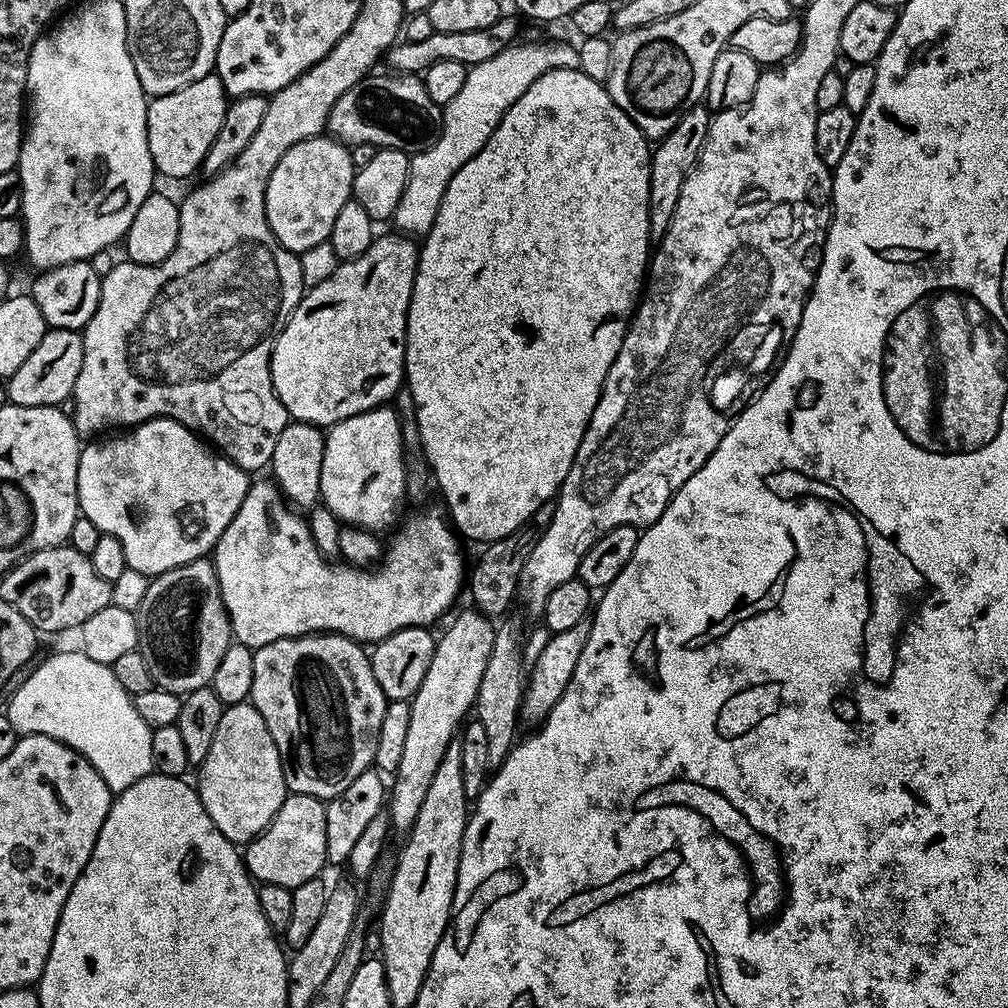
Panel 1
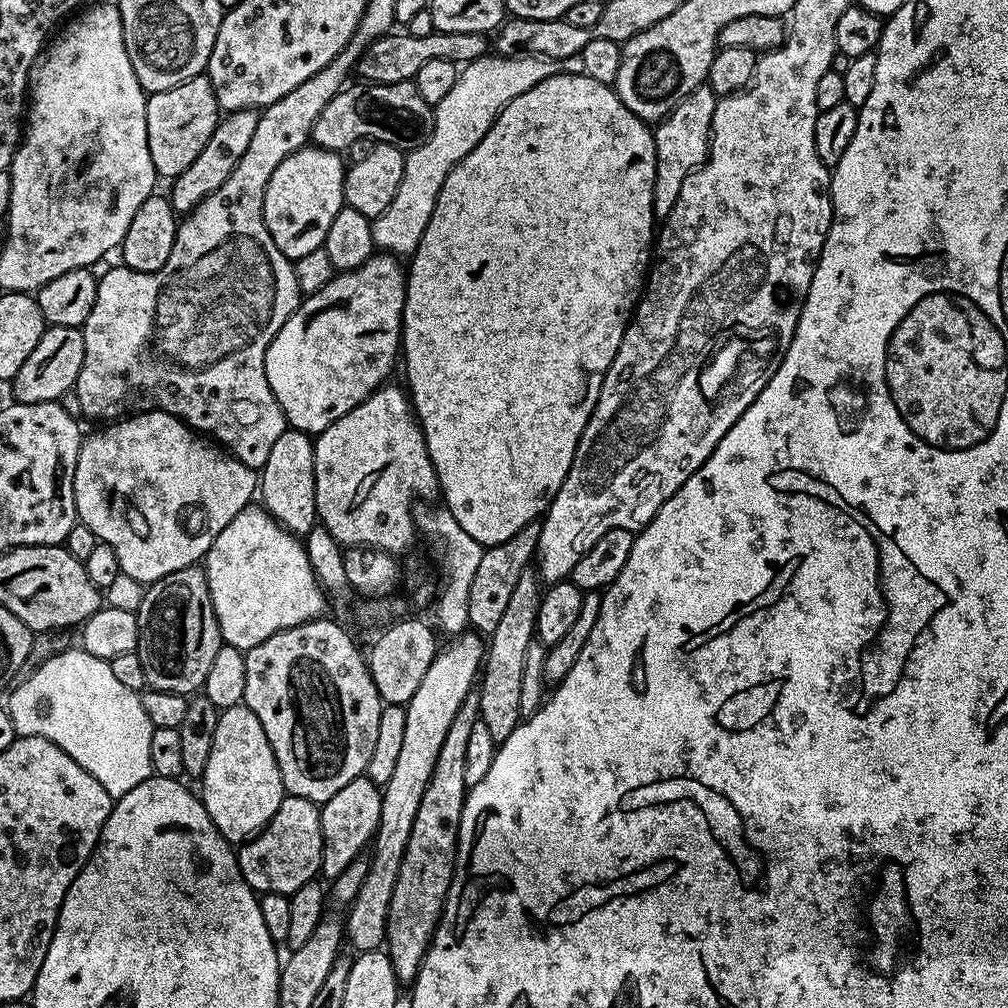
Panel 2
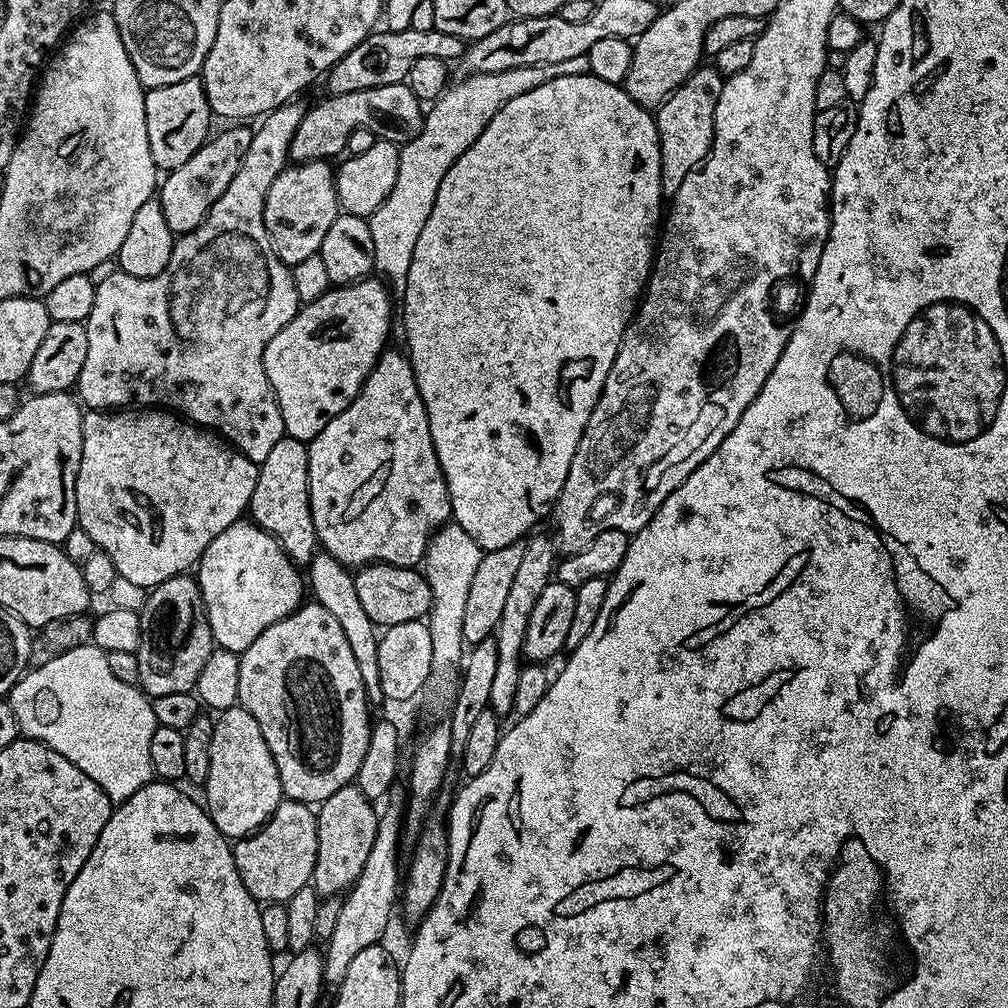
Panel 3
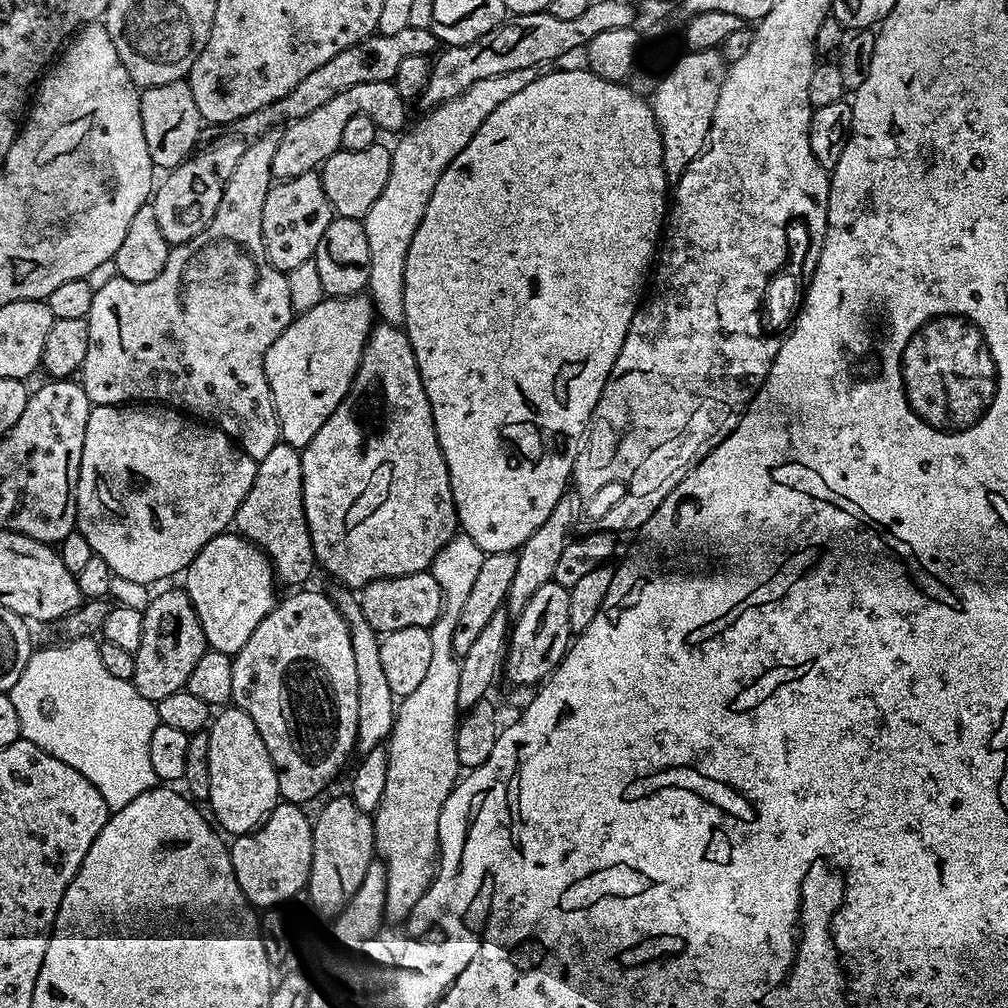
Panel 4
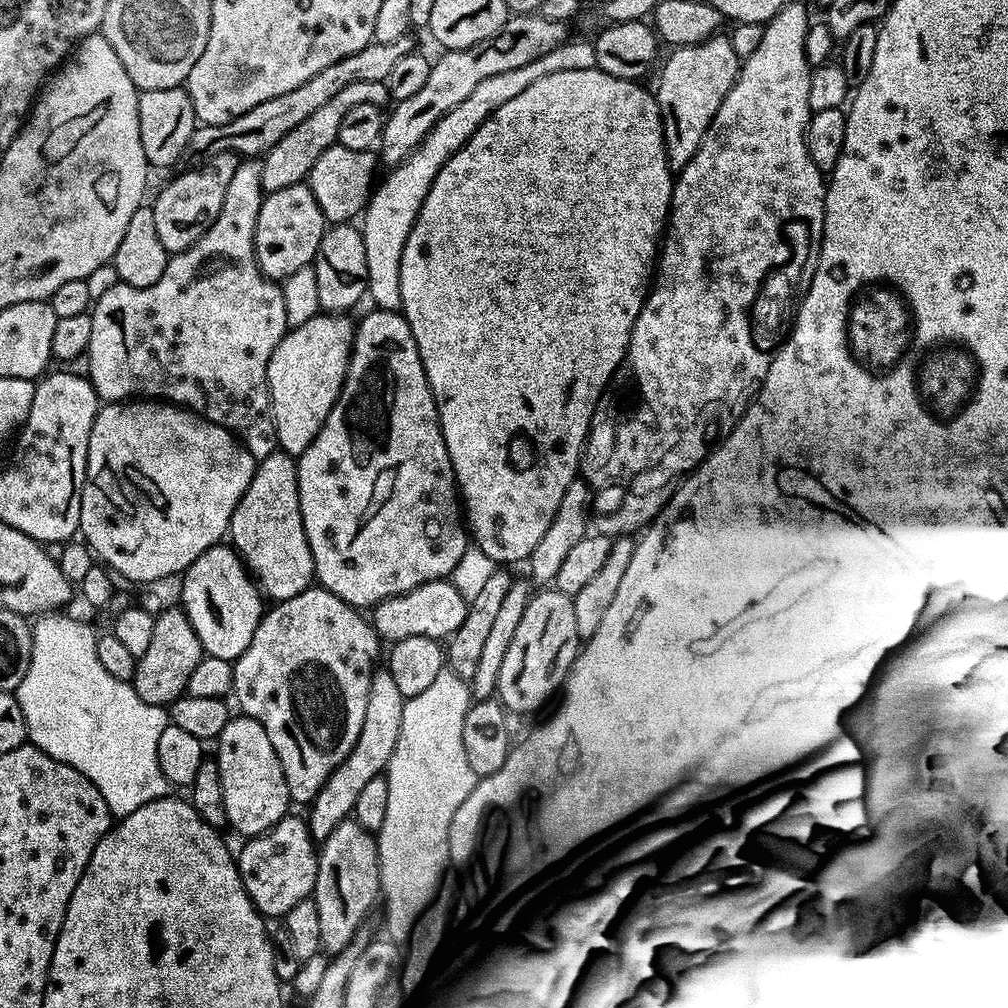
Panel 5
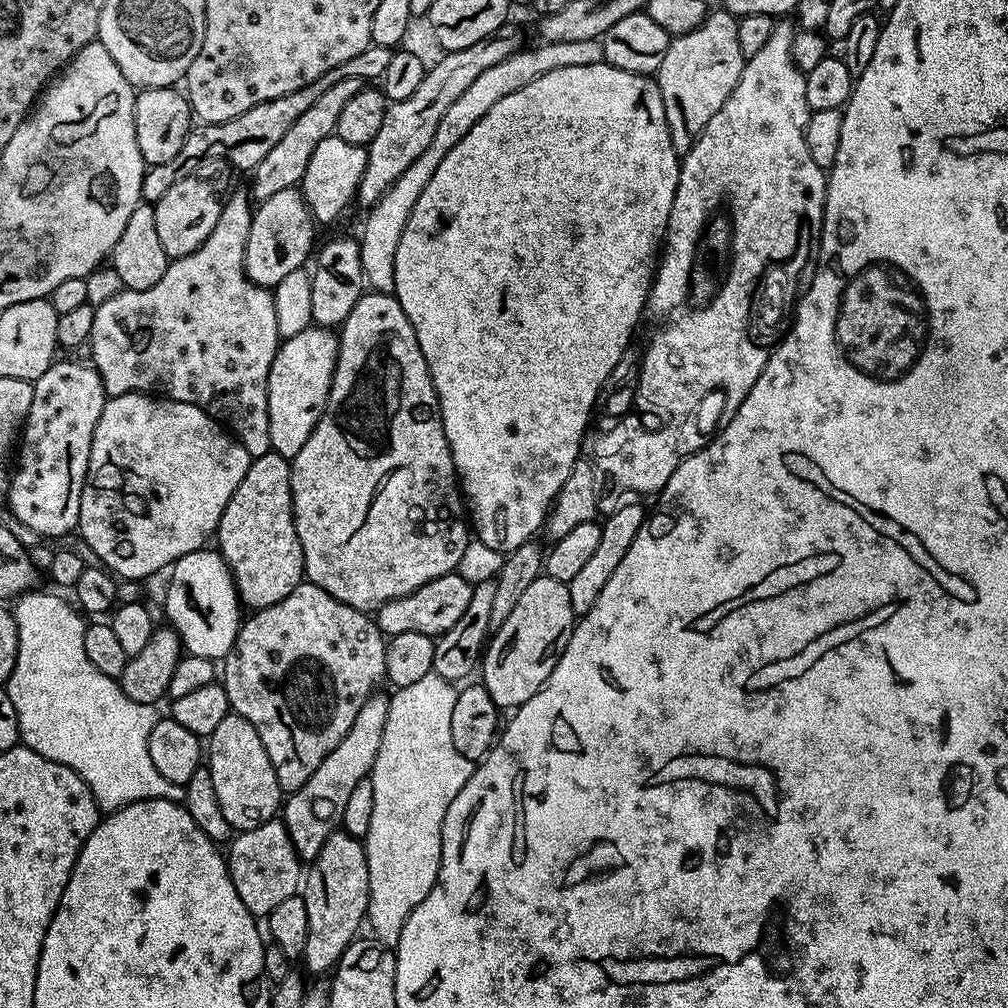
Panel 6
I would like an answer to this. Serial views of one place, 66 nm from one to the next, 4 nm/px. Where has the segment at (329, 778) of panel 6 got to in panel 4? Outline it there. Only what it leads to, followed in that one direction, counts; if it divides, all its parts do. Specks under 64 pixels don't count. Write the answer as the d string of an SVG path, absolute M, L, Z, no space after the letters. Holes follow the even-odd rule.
M336 586L336 589L331 589L330 595L342 618L348 623L350 646L354 646L354 666L358 669L358 730L355 751L365 754L381 747L391 736L398 704L386 682L386 674L382 670L381 637L372 629L370 622L364 620L357 593L351 588Z

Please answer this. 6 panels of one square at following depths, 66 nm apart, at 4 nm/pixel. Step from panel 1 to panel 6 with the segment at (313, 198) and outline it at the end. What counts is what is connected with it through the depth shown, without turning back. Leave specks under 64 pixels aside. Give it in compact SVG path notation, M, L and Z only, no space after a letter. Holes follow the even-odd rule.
M299 187L287 188L279 194L259 201L252 213L250 238L246 238L244 251L246 274L258 286L269 290L275 288L278 282L282 282L282 278L286 278L286 274L291 274L309 263L314 252L312 243L316 240L316 231L318 225L313 220L312 211L308 209Z

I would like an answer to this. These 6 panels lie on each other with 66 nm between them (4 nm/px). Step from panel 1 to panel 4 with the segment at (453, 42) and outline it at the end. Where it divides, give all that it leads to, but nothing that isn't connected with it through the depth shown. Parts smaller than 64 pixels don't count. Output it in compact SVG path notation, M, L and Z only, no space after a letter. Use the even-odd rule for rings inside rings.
M407 28L399 34L367 36L362 42L334 54L330 62L322 62L318 70L310 70L310 74L306 74L306 78L302 78L302 82L298 82L298 86L294 86L294 90L290 90L290 94L278 102L262 106L262 110L254 110L254 114L246 114L241 120L235 120L230 125L231 131L241 138L262 136L273 131L277 127L275 124L283 125L298 118L306 118L306 114L318 110L318 106L330 102L330 98L342 94L342 90L350 90L350 86L362 86L362 82L395 81L398 68L402 62L406 62L406 58L431 57L437 48L438 41L431 28Z

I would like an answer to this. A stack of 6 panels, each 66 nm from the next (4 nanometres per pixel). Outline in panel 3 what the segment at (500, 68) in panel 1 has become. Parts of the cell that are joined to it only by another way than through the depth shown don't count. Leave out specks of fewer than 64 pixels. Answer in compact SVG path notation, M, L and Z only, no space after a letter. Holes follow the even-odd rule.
M579 56L569 58L566 62L539 64L529 68L518 66L514 70L474 72L444 89L444 93L427 109L418 138L400 145L398 179L394 182L394 190L390 190L386 202L382 202L382 206L378 206L378 210L367 217L370 239L374 241L375 271L383 277L393 293L403 294L406 290L410 258L422 234L422 226L426 226L426 218L430 218L430 210L434 210L434 198L438 198L438 186L442 186L446 170L450 170L450 166L454 166L454 162L458 162L458 158L462 158L462 154L474 146L478 134L490 126L490 118L494 118L494 114L498 114L498 110L502 110L510 98L518 98L518 94L526 94L526 90L542 86L542 82L563 76L586 76L589 73L588 57Z

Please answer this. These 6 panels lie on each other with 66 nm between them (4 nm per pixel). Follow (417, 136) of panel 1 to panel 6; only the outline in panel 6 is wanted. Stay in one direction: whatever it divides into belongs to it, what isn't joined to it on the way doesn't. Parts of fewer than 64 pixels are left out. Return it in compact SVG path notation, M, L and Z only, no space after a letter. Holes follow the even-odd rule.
M342 78L342 82L330 86L330 90L326 90L326 94L322 94L322 98L318 98L314 106L310 106L310 110L300 115L298 122L294 122L294 126L290 126L290 130L286 130L285 136L278 141L278 146L274 146L274 150L270 150L270 154L266 154L266 158L262 158L262 162L258 162L258 166L251 173L250 196L253 201L265 200L282 190L299 185L301 178L306 174L306 162L310 162L310 154L314 154L322 138L335 133L343 106L358 94L361 88L362 81L358 78Z

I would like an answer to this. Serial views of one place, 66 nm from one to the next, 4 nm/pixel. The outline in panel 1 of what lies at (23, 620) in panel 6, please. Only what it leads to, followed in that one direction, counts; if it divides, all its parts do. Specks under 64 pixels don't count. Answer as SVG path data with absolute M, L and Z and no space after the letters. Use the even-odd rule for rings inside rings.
M68 654L44 656L40 665L22 686L18 686L11 700L6 704L8 721L16 727L17 733L26 736L49 736L66 746L70 746L78 754L82 754L102 774L102 782L114 794L134 786L143 776L153 771L150 742L152 729L138 714L135 699L117 680L108 684L80 684L80 672L68 672Z

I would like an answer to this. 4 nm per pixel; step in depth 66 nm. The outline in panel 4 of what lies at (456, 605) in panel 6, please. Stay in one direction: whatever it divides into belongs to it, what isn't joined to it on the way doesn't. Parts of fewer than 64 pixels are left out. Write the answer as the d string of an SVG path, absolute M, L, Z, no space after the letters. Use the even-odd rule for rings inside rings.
M431 571L375 580L365 588L359 589L358 599L364 620L370 622L370 626L377 634L387 634L407 628L429 629L440 617L440 612L444 608L444 595L438 582L434 582Z

